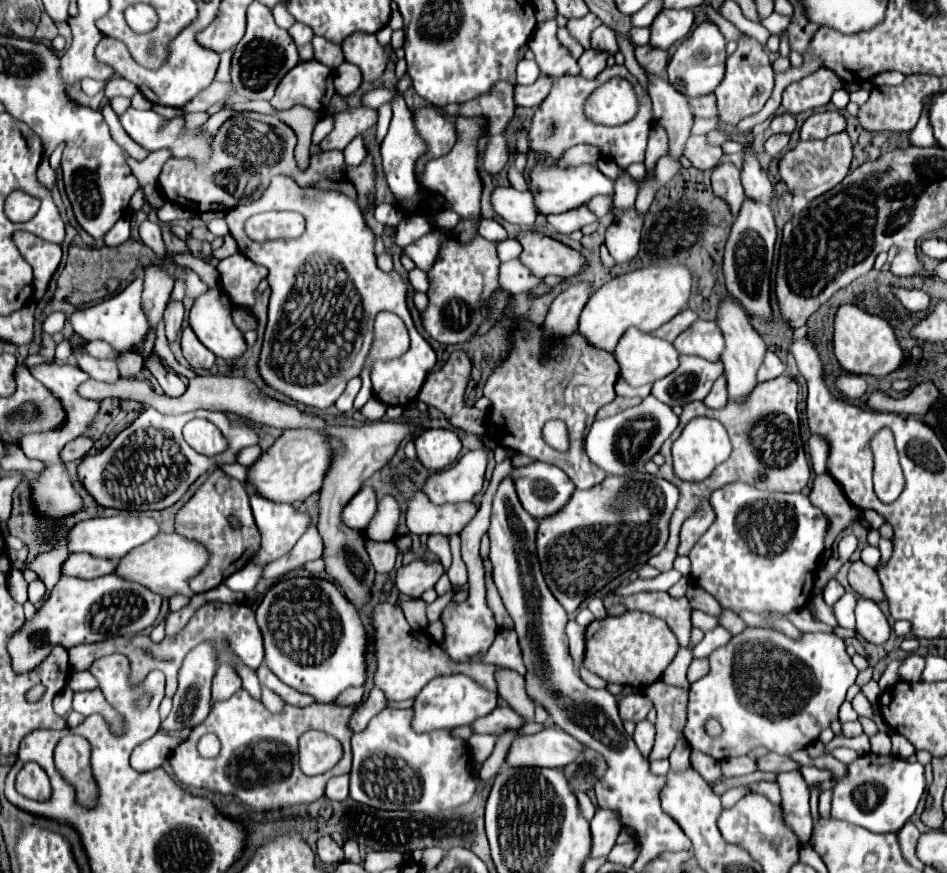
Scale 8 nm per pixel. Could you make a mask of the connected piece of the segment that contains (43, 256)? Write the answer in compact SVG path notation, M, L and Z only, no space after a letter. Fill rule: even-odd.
M16 231L14 241L24 259L34 267L34 297L40 299L48 287L50 277L58 269L62 249L60 245L44 241L28 231Z

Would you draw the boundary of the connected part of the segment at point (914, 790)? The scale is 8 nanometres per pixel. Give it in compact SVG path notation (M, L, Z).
M866 753L854 759L850 765L846 765L846 773L842 777L832 777L832 817L840 821L848 821L860 827L866 827L874 833L898 833L904 823L914 815L918 801L924 795L926 789L926 777L924 777L924 765L922 763L908 763L894 755L876 755Z

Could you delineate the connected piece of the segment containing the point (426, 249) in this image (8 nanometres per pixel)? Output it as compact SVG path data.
M436 229L428 235L424 235L422 239L418 239L416 243L408 245L404 249L404 253L410 255L410 259L416 263L416 267L424 273L430 271L430 263L436 259L438 255L438 247L440 247L440 241L448 235L448 229Z

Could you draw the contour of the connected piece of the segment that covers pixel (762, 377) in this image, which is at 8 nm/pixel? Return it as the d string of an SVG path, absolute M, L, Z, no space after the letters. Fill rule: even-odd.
M768 351L764 357L764 365L760 367L760 373L758 373L758 381L770 381L774 377L780 377L784 371L786 371L786 365L778 359L776 353Z

